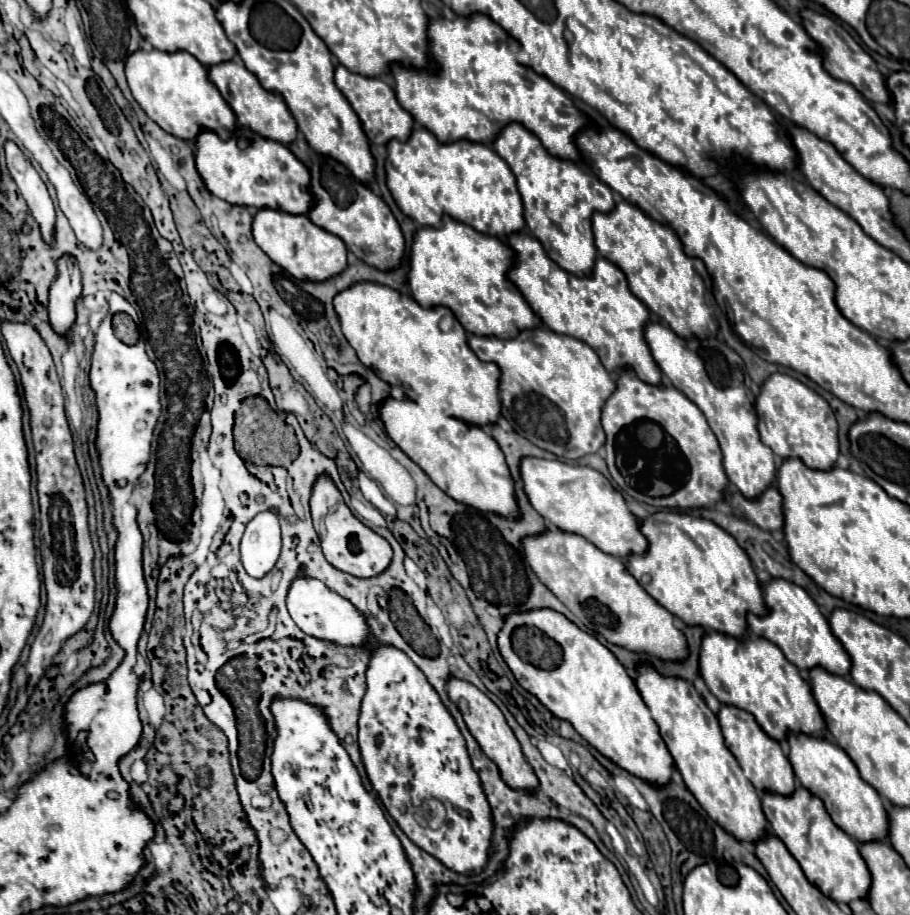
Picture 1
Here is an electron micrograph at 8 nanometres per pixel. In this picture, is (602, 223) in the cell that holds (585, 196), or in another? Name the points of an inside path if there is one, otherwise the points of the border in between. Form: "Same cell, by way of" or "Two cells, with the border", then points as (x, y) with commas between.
Two cells, with the border (599, 256), (597, 247), (595, 246), (592, 231), (592, 215), (595, 212), (610, 212), (615, 207), (616, 201), (618, 199)

